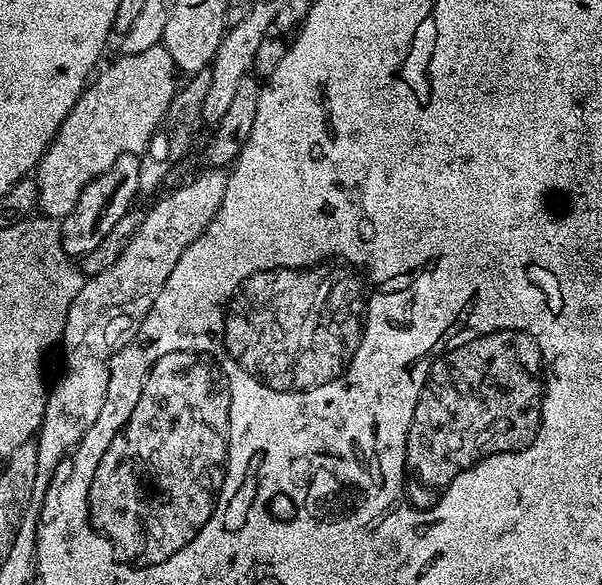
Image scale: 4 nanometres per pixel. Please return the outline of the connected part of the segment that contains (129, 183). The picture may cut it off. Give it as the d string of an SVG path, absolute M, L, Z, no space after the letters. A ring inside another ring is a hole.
M124 154L111 164L105 172L83 188L75 208L66 218L60 219L61 224L61 246L66 254L80 256L91 252L115 224L119 224L121 217L134 205L133 196L138 195L140 160L136 154Z

